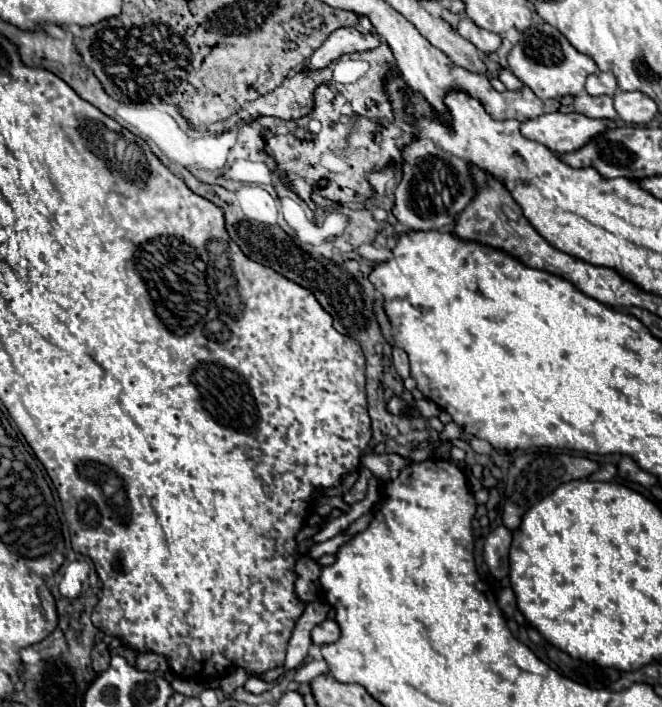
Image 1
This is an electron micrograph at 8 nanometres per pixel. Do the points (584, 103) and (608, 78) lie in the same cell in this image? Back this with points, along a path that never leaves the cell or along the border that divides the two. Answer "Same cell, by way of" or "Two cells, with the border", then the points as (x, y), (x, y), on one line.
Two cells, with the border (585, 91), (588, 94), (590, 94), (590, 96), (608, 95), (613, 97)

